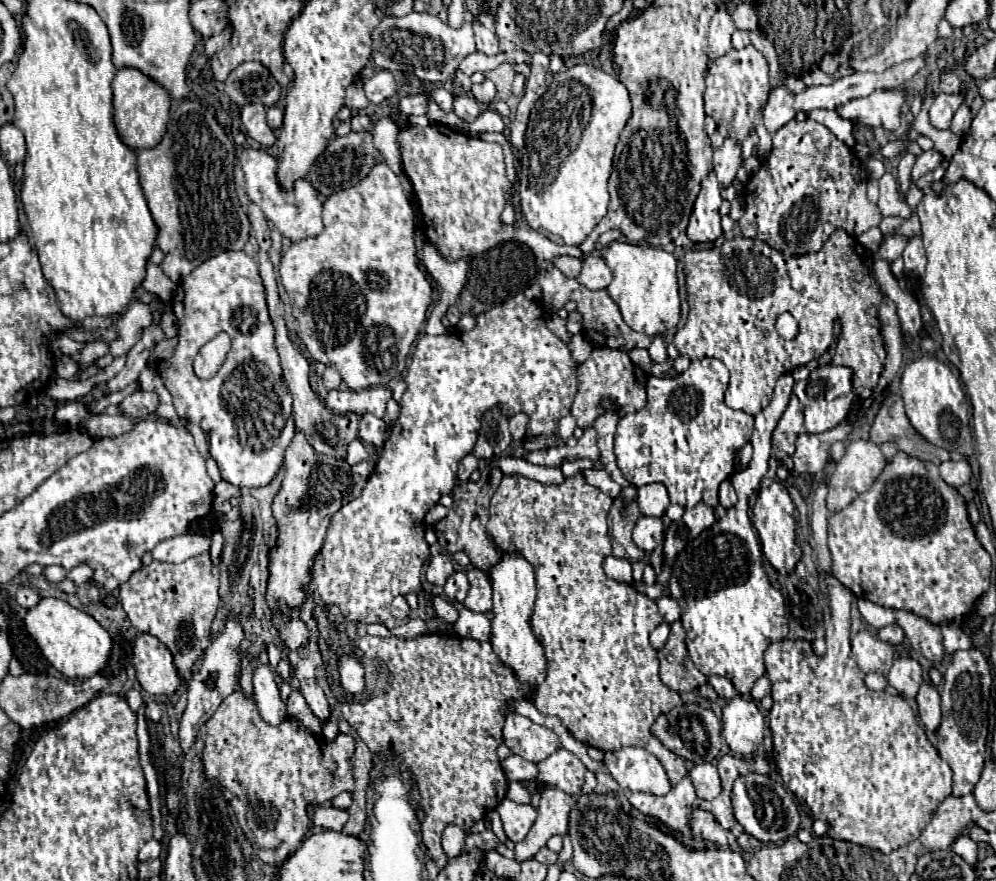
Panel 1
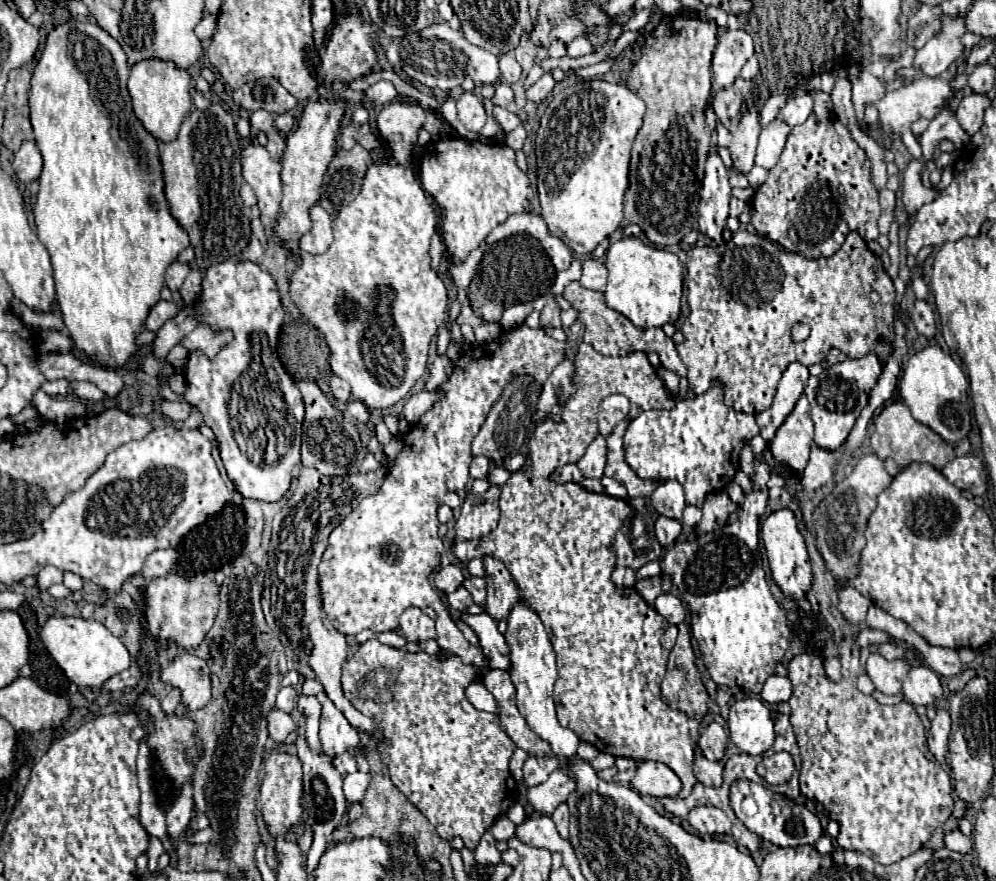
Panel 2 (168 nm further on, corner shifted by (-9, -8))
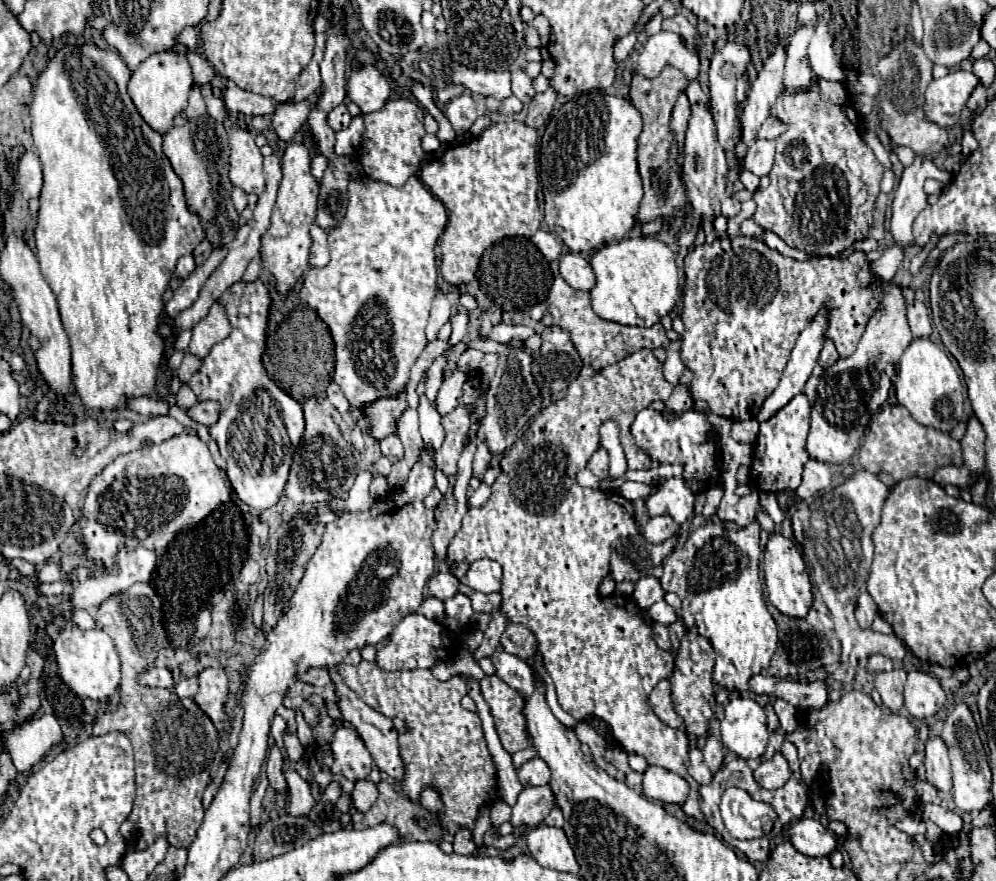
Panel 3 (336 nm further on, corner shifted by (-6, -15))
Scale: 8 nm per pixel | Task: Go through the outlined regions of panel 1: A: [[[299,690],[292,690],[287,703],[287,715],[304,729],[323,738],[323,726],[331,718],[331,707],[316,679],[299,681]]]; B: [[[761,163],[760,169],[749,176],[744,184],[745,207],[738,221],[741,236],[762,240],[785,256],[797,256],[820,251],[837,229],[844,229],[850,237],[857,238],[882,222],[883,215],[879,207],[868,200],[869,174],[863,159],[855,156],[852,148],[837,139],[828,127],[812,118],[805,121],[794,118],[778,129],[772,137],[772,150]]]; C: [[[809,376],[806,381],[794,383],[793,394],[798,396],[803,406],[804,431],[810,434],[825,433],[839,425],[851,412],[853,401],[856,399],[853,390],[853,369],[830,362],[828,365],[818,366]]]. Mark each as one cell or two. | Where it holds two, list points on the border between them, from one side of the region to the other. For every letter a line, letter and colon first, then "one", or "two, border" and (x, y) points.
A: two, border (299, 690), (307, 706), (322, 726)
B: one
C: one

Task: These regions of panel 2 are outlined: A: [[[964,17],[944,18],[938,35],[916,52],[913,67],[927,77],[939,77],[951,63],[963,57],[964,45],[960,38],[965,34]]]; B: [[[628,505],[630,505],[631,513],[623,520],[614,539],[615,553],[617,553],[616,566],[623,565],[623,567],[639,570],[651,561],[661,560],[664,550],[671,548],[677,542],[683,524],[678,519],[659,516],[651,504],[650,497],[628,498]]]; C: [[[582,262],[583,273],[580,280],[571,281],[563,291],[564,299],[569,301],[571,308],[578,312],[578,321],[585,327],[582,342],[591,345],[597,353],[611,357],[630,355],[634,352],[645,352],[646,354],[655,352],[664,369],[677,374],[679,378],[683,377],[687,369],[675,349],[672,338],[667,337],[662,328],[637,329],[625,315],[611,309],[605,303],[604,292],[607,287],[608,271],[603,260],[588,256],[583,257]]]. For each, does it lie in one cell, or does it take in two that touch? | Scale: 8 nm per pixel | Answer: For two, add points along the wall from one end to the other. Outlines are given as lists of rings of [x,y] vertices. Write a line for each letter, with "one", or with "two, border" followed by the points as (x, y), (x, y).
A: one
B: two, border (659, 516), (653, 525), (653, 529), (656, 540), (664, 549)
C: two, border (580, 280), (579, 282), (590, 290), (603, 293)

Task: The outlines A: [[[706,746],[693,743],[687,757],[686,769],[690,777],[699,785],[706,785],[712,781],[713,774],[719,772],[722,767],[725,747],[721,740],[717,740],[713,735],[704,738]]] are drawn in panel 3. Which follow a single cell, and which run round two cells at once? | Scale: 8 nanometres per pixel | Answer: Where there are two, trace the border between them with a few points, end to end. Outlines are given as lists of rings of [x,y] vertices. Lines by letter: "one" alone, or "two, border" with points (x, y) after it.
A: two, border (701, 746), (700, 750), (703, 760), (712, 775)

